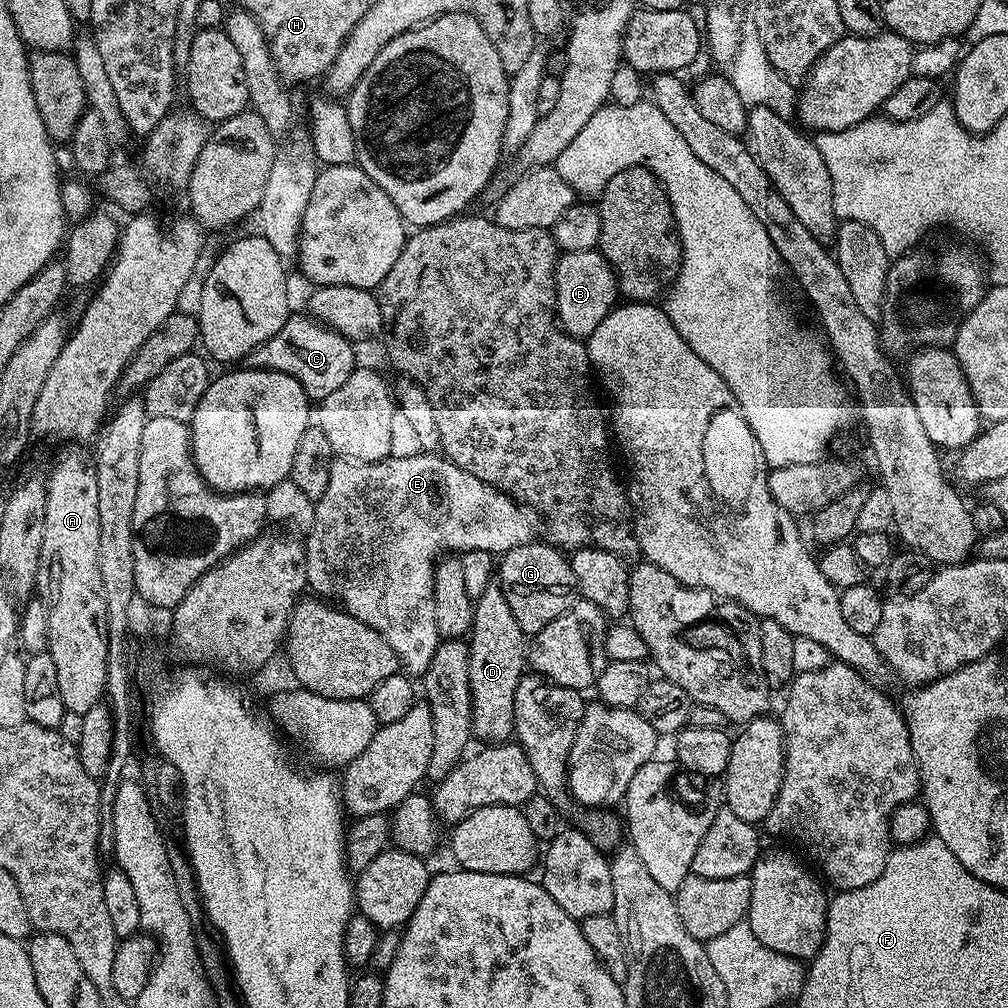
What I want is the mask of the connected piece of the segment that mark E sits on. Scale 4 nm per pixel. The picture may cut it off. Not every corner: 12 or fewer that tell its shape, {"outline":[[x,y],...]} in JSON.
{"outline":[[447,456],[333,459],[308,588],[412,678],[445,554],[537,539]]}

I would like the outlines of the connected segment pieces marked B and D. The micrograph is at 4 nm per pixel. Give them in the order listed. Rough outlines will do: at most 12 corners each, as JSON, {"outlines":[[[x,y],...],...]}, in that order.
{"outlines":[[[599,250],[556,262],[556,314],[587,338],[617,307],[616,271]],[[499,583],[475,597],[467,641],[472,730],[504,742],[526,633]]]}

